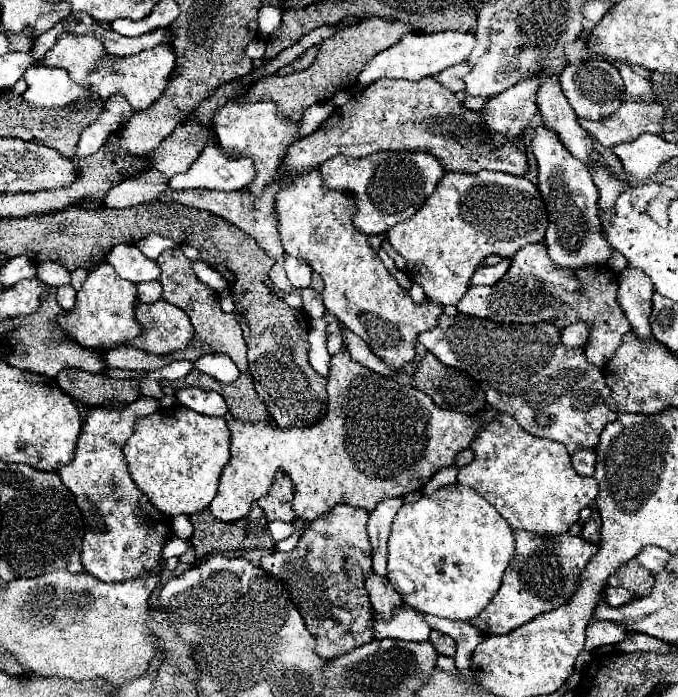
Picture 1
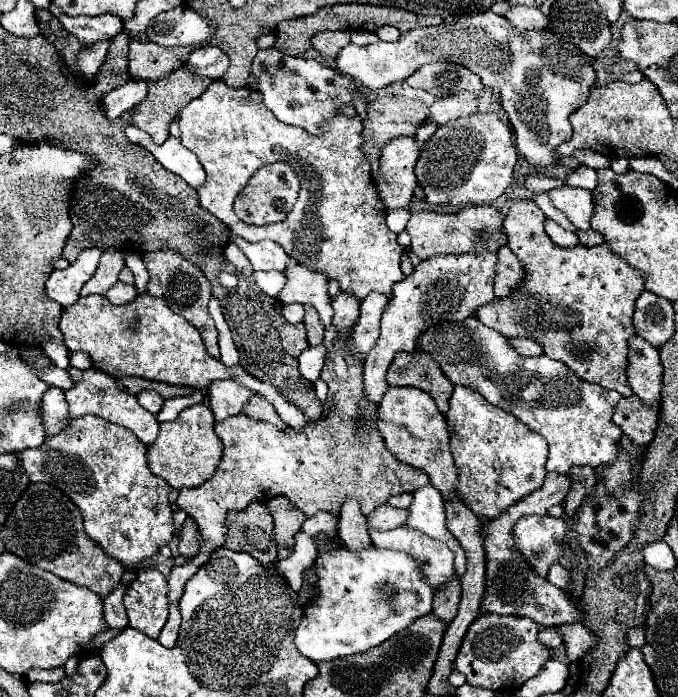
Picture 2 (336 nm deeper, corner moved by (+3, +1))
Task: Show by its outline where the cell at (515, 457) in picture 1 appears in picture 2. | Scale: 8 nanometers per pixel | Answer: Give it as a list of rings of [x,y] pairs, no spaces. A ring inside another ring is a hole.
[[[454,387],[446,421],[450,429],[450,449],[460,481],[456,485],[456,493],[462,503],[476,513],[476,517],[496,519],[510,505],[542,487],[546,479],[548,443],[514,415],[494,407],[480,393],[468,387]]]

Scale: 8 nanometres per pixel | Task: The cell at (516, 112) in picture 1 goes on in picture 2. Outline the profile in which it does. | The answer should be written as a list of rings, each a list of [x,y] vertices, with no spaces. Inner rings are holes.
[[[472,113],[450,121],[424,143],[416,163],[416,177],[432,205],[484,205],[498,199],[512,183],[518,153],[508,119],[496,113]]]

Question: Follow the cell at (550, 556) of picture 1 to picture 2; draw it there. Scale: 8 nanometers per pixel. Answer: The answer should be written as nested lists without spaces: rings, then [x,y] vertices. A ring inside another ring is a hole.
[[[524,515],[514,523],[514,547],[532,567],[546,579],[550,567],[564,555],[566,523],[550,515]]]

